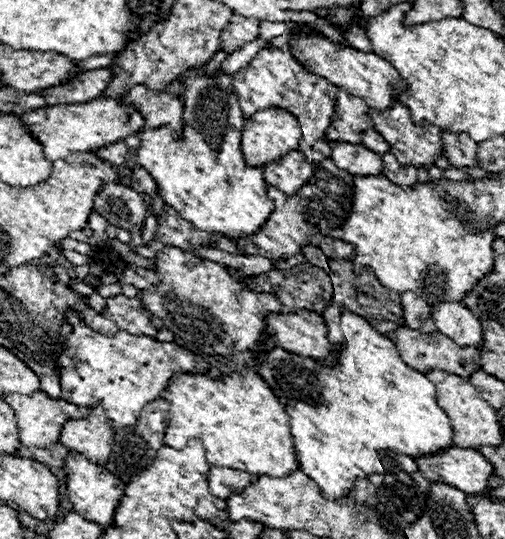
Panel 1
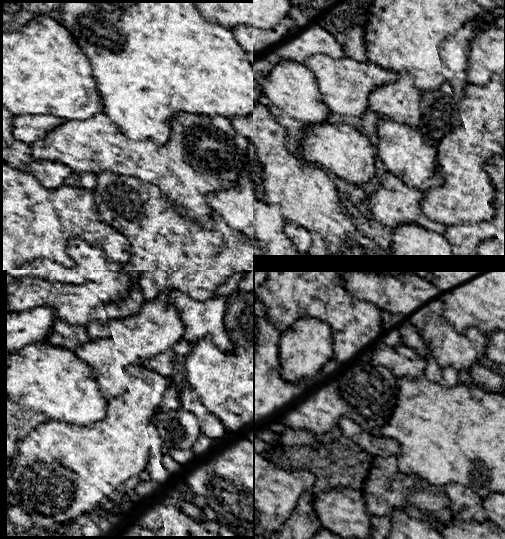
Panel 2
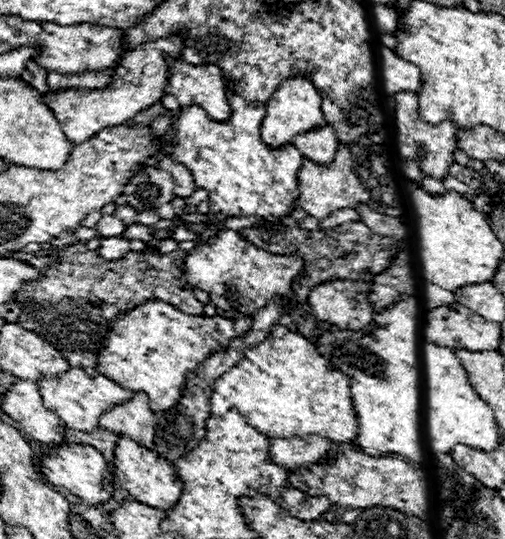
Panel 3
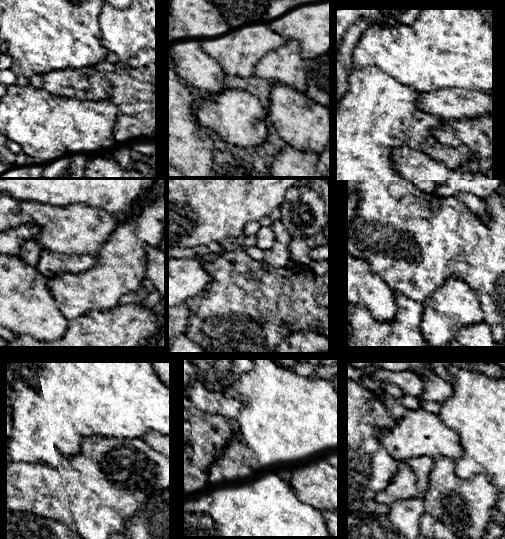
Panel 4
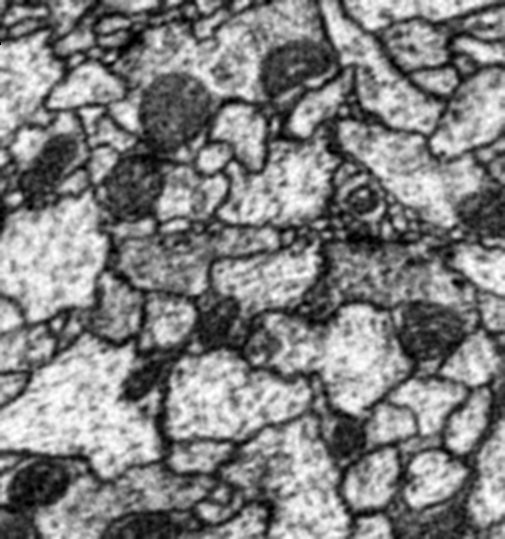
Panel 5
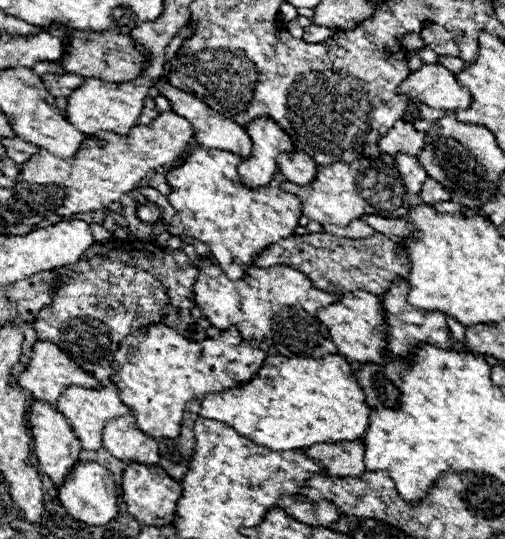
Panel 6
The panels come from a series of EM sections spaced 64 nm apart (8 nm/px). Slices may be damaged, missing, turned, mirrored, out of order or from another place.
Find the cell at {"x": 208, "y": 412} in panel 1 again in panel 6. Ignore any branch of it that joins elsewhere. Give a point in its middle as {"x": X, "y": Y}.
{"x": 294, "y": 403}

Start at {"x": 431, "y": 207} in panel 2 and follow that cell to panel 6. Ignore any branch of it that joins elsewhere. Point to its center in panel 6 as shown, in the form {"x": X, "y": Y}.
{"x": 231, "y": 484}

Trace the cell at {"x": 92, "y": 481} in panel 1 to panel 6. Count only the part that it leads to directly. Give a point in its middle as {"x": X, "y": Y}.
{"x": 149, "y": 494}

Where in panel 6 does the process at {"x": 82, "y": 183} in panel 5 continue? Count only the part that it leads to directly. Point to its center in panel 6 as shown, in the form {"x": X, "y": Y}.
{"x": 431, "y": 193}

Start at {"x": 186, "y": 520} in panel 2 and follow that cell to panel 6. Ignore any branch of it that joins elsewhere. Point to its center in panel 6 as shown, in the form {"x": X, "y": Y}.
{"x": 160, "y": 371}

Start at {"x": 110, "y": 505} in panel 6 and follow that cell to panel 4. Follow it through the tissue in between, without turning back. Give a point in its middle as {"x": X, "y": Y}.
{"x": 241, "y": 120}

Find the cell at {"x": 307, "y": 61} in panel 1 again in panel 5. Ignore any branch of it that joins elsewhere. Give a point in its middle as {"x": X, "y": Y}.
{"x": 88, "y": 84}

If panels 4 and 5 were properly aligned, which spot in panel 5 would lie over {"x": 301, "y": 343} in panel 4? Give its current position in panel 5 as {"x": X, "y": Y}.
{"x": 371, "y": 313}

